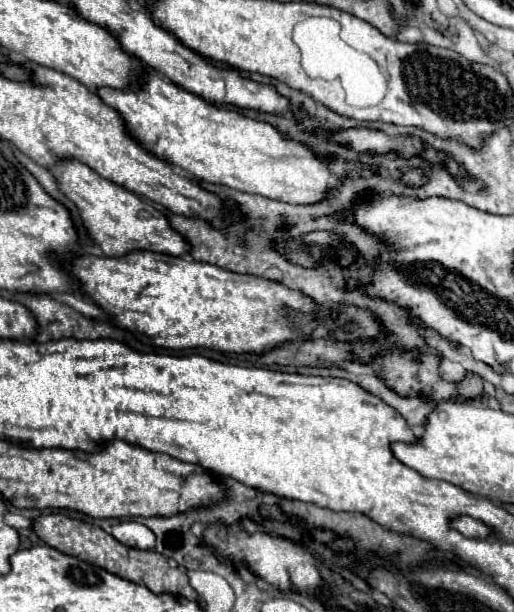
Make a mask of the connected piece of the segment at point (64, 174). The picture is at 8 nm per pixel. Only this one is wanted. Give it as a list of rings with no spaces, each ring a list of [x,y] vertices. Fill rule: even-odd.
[[[62,161],[56,169],[56,179],[60,189],[76,203],[80,209],[82,221],[90,237],[100,245],[106,257],[124,257],[132,251],[156,251],[166,255],[184,255],[190,253],[192,245],[172,229],[166,213],[152,203],[142,201],[132,191],[100,177],[88,165],[80,161]]]

